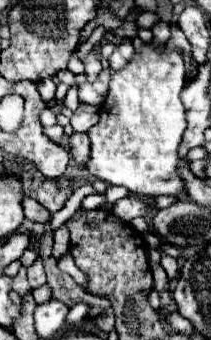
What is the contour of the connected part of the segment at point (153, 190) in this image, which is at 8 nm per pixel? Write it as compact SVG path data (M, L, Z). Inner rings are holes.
M145 43L135 51L125 69L109 69L111 83L105 103L101 105L101 115L97 125L89 129L91 137L91 157L87 161L87 171L97 179L109 185L127 187L133 195L141 197L159 197L173 195L181 197L185 193L185 185L177 175L177 149L187 127L185 109L179 99L181 89L185 87L185 61L181 51L165 51L165 45L155 47L153 43Z

